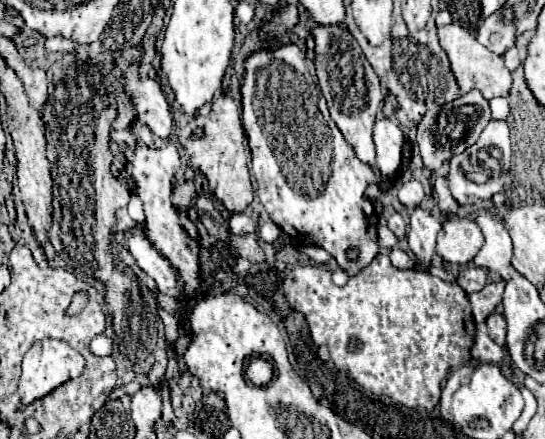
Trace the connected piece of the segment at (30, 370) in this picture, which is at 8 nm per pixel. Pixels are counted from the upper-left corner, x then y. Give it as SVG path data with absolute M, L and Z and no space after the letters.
M45 339L31 345L31 349L25 353L21 363L21 377L19 377L19 395L21 403L29 405L45 395L49 395L53 389L63 385L65 381L77 379L85 369L85 359L81 353L77 353L73 347L69 347L65 341L57 339Z

